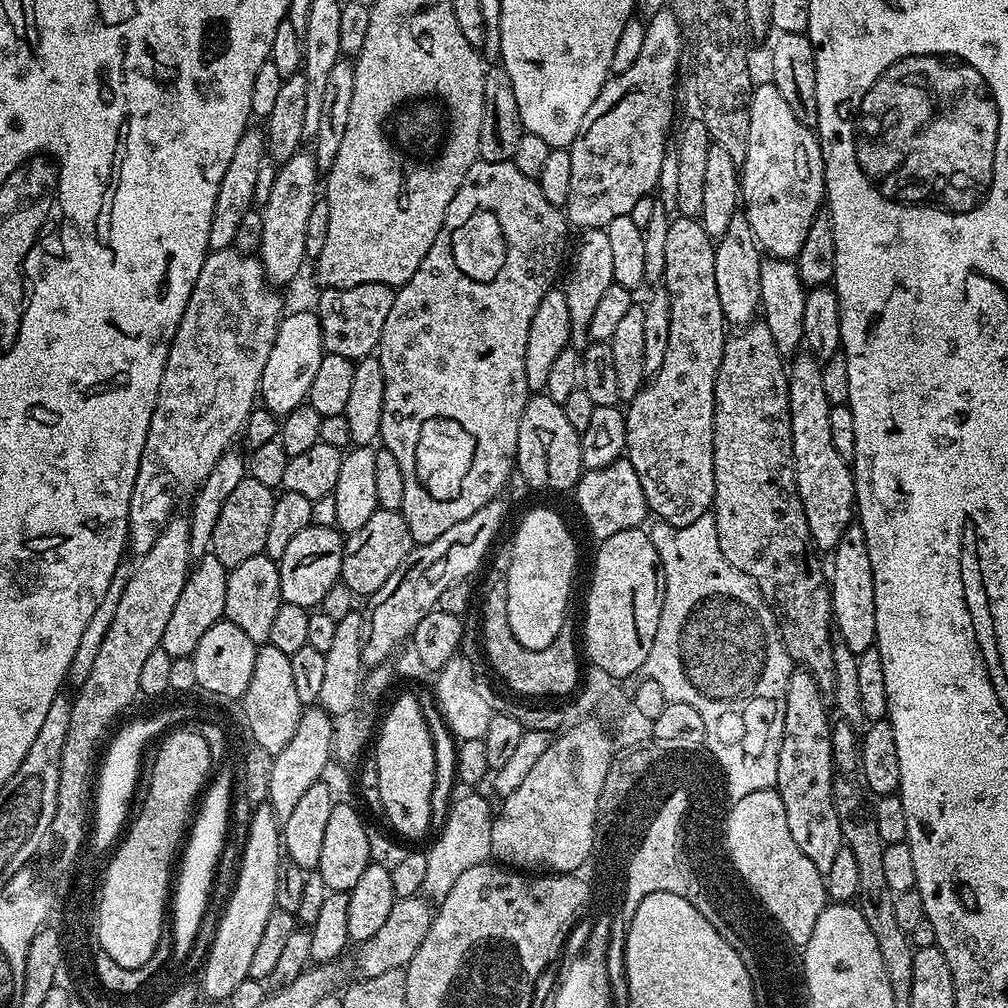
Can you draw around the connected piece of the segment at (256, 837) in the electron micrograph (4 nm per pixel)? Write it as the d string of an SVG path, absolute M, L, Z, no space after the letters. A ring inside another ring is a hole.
M266 802L252 813L250 830L240 863L240 873L236 876L236 885L232 887L232 896L224 906L224 916L216 931L208 959L204 961L198 988L212 1000L227 1001L228 995L238 986L238 982L249 979L250 961L258 941L262 938L262 929L266 927L266 918L270 918L276 907L274 882L278 882L278 866L282 859L282 828L272 807Z

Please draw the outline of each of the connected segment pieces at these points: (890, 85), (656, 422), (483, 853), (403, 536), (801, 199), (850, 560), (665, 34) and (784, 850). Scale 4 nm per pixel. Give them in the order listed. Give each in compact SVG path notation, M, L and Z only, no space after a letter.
M943 50L908 52L908 56L896 56L896 60L888 60L888 64L884 64L884 68L880 68L880 72L876 72L876 76L872 76L872 84L868 84L868 88L864 88L864 92L860 92L860 100L856 100L856 104L852 104L852 108L848 108L848 124L852 124L852 160L856 160L856 172L860 172L864 184L868 184L868 188L872 188L872 192L876 192L876 196L880 196L880 200L884 200L884 204L893 204L895 208L913 208L916 212L936 212L936 216L949 216L951 220L960 220L963 216L976 216L976 212L981 212L988 204L988 200L992 200L992 188L996 188L996 156L1000 156L1001 119L1000 100L996 100L996 88L992 88L992 84L988 84L988 76L984 76L984 72L980 72L980 68L976 68L976 64L972 64L969 56L960 56L960 52L944 52Z
M677 215L671 221L666 235L666 266L662 279L663 291L670 298L670 339L666 345L666 359L624 412L624 450L642 482L649 513L656 516L657 521L675 528L690 526L690 522L709 515L714 498L714 382L718 378L726 339L726 321L714 280L715 250L713 237L706 234L699 219Z
M470 792L451 806L436 842L425 853L426 873L421 891L427 899L434 902L444 900L463 871L485 863L491 857L490 832L494 810L488 803L487 797Z
M377 508L374 514L370 514L370 519L366 521L366 526L362 526L362 530L347 533L340 580L350 586L350 590L358 598L373 596L378 586L382 586L382 582L386 582L386 578L390 578L390 574L398 570L402 558L406 558L406 554L410 554L413 547L410 526L406 526L403 511Z
M765 82L765 84L757 83L753 87L752 100L748 105L750 106L750 134L746 142L746 158L740 168L742 211L746 219L749 220L750 228L753 230L754 235L756 235L757 244L769 257L778 260L795 261L796 255L802 250L802 242L806 242L806 234L810 231L810 226L814 222L814 218L821 212L822 205L826 200L824 195L824 163L822 162L820 141L813 129L802 126L802 122L798 122L798 118L794 118L789 104L786 103L786 98L782 98L782 94L778 94L778 86L776 84L771 82Z
M859 523L849 524L838 546L831 553L830 587L832 589L832 622L839 643L854 653L865 652L876 643L874 622L874 574L870 570L870 554Z
M671 7L658 10L654 18L646 21L644 29L646 38L642 41L642 50L634 66L630 66L630 70L609 75L598 98L594 98L594 106L586 110L582 126L578 126L575 145L568 149L570 194L566 205L566 219L573 229L607 229L608 224L614 222L614 218L631 214L634 202L638 202L643 196L652 196L657 191L663 156L670 149L670 137L673 135L672 119L676 116L676 75L680 72L680 59L684 56L684 40L680 37L682 24Z
M775 788L766 790L754 790L754 794L746 795L733 809L731 813L731 823L728 824L728 831L732 836L730 844L732 856L737 855L736 864L744 876L751 880L752 887L756 892L764 897L764 902L775 912L779 920L783 921L784 928L791 933L792 939L796 941L810 942L814 934L814 922L818 922L818 914L822 914L825 904L829 903L828 895L824 889L824 874L798 850L794 838L790 835L790 826L786 822L786 806L782 806L782 798Z

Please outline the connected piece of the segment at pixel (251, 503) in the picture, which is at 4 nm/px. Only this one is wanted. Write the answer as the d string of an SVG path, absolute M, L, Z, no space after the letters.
M245 475L244 480L238 482L238 486L234 486L230 498L226 498L222 505L222 512L218 514L210 545L211 555L216 556L224 568L234 569L246 562L246 558L254 558L263 553L276 498L277 493L273 489L262 486L262 482L250 475Z

